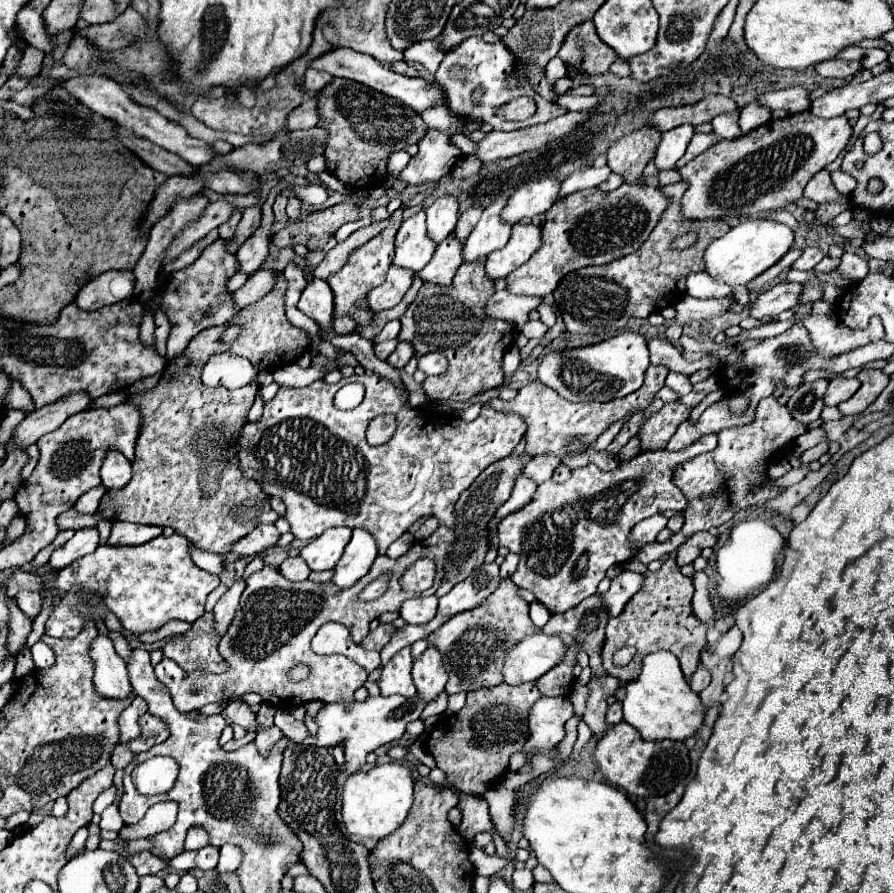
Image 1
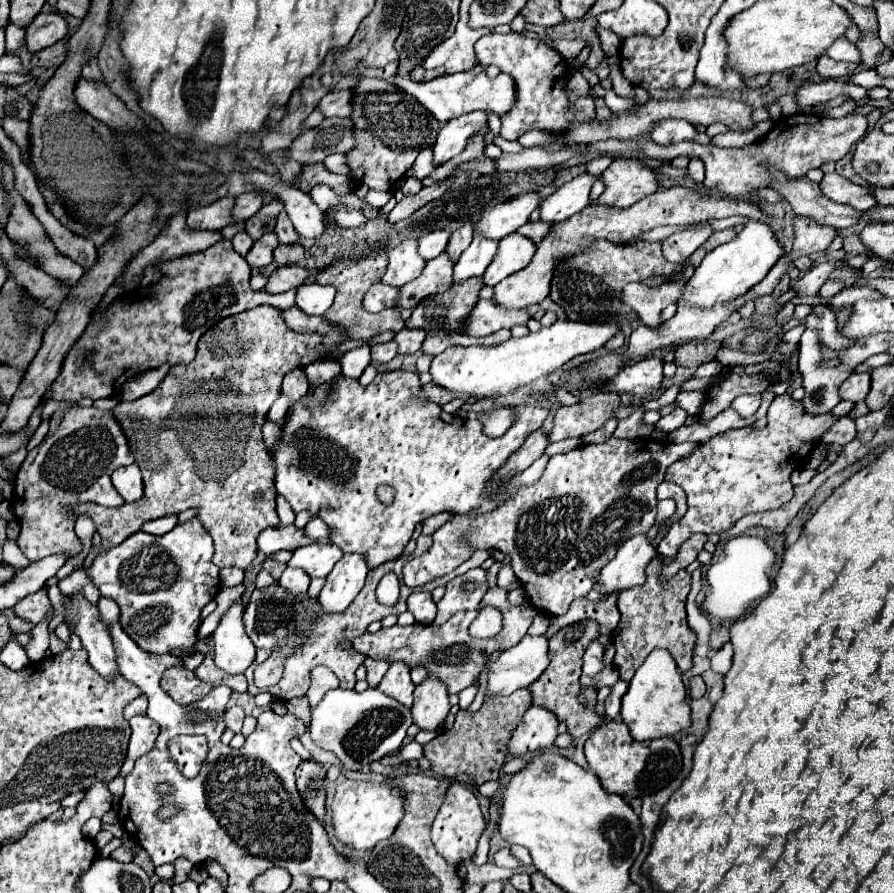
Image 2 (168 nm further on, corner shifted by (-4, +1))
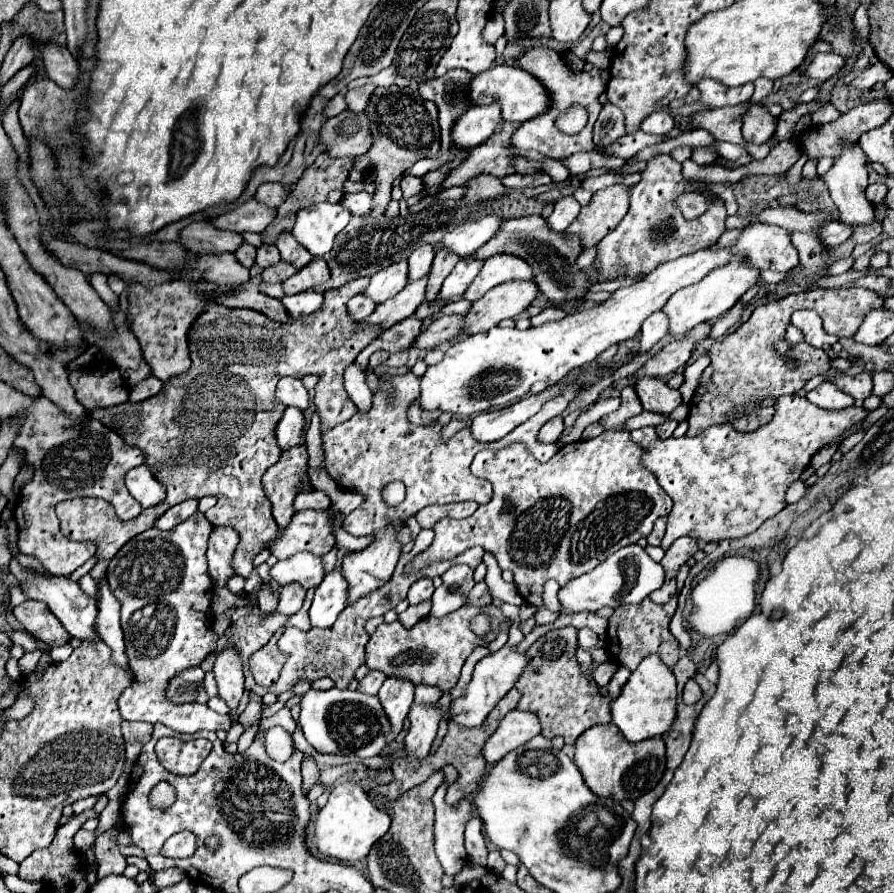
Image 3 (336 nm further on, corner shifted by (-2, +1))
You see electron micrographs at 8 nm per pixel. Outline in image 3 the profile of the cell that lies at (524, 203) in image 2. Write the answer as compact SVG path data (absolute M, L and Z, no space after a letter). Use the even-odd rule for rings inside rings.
M484 215L476 221L466 221L462 225L458 225L454 231L446 233L444 239L436 245L436 249L446 247L446 249L458 253L460 257L472 255L476 249L480 249L484 243L488 243L488 239L492 239L492 235L496 235L502 221L504 219L500 215Z

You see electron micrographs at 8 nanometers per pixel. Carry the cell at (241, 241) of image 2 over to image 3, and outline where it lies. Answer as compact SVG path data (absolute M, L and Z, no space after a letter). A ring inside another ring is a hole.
M242 243L238 249L236 249L236 259L244 265L244 267L252 267L254 263L254 257L256 257L256 249L250 245L250 243Z

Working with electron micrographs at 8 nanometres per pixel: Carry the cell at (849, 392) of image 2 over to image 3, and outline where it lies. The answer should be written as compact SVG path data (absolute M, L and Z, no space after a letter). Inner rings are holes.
M858 373L858 375L844 375L834 379L836 387L856 401L864 401L866 397L872 395L872 377L868 373Z

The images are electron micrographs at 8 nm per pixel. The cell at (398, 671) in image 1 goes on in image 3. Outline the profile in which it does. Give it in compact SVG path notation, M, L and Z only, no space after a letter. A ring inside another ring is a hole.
M388 677L384 681L384 685L380 687L380 703L392 723L392 735L388 737L388 741L392 741L400 729L402 729L402 723L408 715L408 709L414 701L414 683L408 683L406 679L392 679Z

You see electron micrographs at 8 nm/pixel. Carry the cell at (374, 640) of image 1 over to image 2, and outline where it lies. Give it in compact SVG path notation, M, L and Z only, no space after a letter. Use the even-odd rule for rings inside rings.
M494 587L490 589L484 599L482 605L494 605L502 611L504 615L504 627L502 631L492 637L492 639L474 639L468 635L468 625L474 621L474 617L478 615L478 611L464 611L454 615L452 619L448 619L444 625L408 625L408 627L382 627L376 633L364 633L362 637L354 639L354 649L372 657L372 659L384 659L388 663L396 663L402 661L406 663L410 669L414 667L426 667L428 675L438 677L440 681L446 683L448 693L460 693L462 689L466 689L478 675L480 675L480 667L484 665L486 657L492 655L494 651L504 651L514 647L524 635L526 629L530 627L532 619L538 615L538 609L534 609L532 605L510 605L506 599L508 591Z

